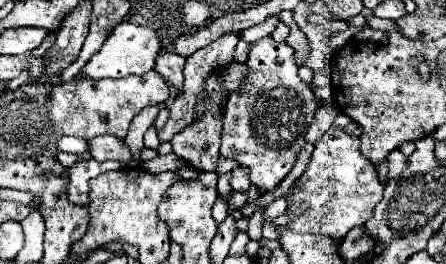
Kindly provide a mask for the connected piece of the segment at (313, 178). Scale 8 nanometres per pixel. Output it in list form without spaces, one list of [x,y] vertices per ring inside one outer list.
[[[331,126],[321,140],[315,142],[315,150],[305,172],[297,178],[297,192],[287,194],[287,208],[295,204],[305,204],[305,212],[293,216],[287,222],[291,232],[303,234],[321,234],[331,242],[341,244],[343,236],[357,224],[365,224],[375,206],[383,198],[383,184],[377,180],[373,164],[359,152],[359,138],[347,134],[339,126]]]

